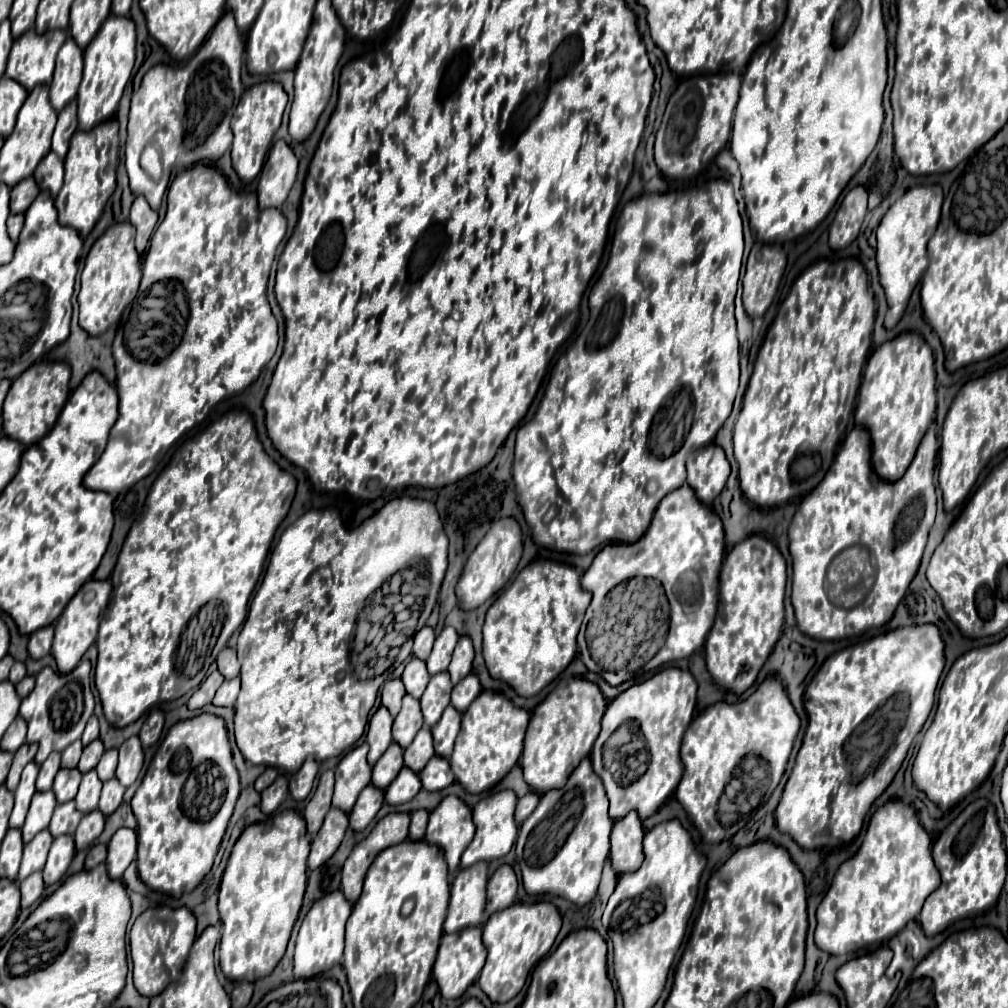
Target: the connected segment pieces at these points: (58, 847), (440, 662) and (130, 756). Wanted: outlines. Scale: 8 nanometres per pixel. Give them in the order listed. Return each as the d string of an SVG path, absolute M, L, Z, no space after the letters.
M59 836L59 838L53 840L47 864L43 868L43 880L45 880L47 886L59 882L65 876L73 856L75 856L75 840L73 840L73 836Z
M445 626L443 632L435 638L433 652L431 652L431 656L427 658L427 670L429 670L431 676L447 670L457 640L459 640L459 634L457 634L455 628L451 628L451 626Z
M137 736L129 738L119 748L119 766L117 766L117 780L127 788L131 786L143 768L143 748Z

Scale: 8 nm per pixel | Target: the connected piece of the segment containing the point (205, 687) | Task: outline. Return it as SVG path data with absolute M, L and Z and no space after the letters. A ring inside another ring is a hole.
M215 670L215 672L211 672L203 682L201 682L201 686L193 692L193 696L189 698L189 702L187 702L187 708L189 710L197 710L197 708L203 708L205 704L209 704L211 700L213 700L213 696L215 696L215 692L217 692L217 688L223 684L223 676Z

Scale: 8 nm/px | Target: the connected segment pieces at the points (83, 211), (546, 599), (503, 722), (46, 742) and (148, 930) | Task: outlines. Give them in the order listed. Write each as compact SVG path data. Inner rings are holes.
M107 120L95 130L77 132L71 138L71 146L65 158L65 184L55 198L55 208L59 212L59 222L79 230L85 238L97 224L107 200L115 190L115 170L119 162L119 122Z
M533 560L491 604L483 624L483 658L491 678L507 682L519 696L531 698L553 682L573 660L577 632L591 594L579 584L573 566Z
M483 692L479 694L479 698L475 698L475 702L463 714L461 732L455 740L453 756L449 758L457 782L469 794L481 794L483 790L493 788L517 764L523 750L523 738L529 718L531 716L527 710L515 708L503 694Z
M81 660L79 666L69 674L61 674L51 668L43 668L35 680L37 680L37 684L35 684L33 692L21 702L19 716L23 716L25 722L29 724L27 742L39 744L35 762L41 764L53 750L63 752L71 742L79 740L85 730L87 720L93 714L95 700L91 694L91 662Z
M149 908L133 924L129 934L131 956L133 956L133 982L141 996L153 998L161 994L167 984L175 982L185 958L195 940L195 916L187 908Z

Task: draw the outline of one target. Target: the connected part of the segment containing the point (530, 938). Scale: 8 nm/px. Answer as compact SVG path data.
M515 902L507 910L491 914L491 918L483 926L483 944L487 946L489 956L479 976L479 986L491 998L491 1002L503 1004L521 992L529 972L551 950L559 930L561 930L559 910L549 902L537 904Z

